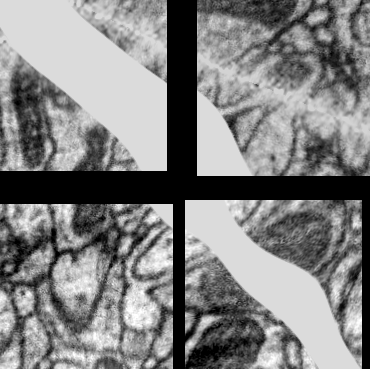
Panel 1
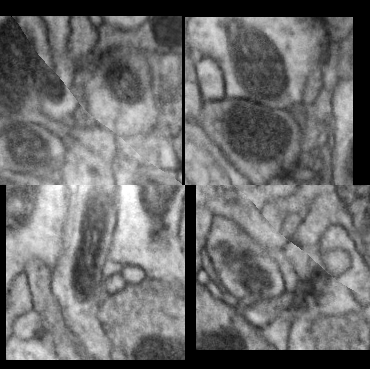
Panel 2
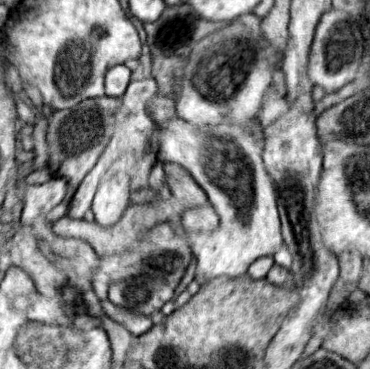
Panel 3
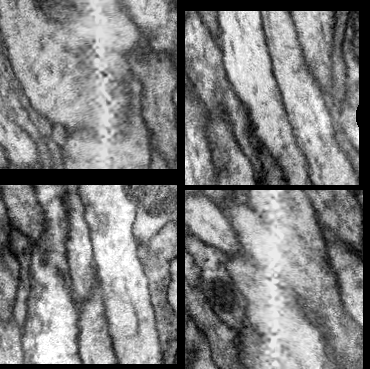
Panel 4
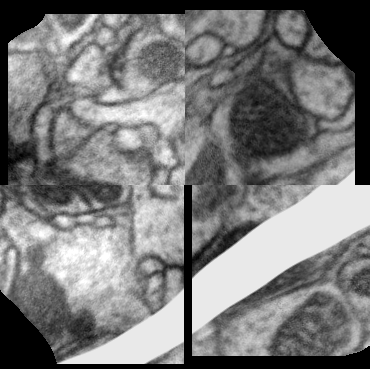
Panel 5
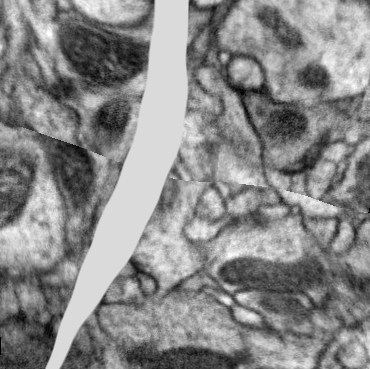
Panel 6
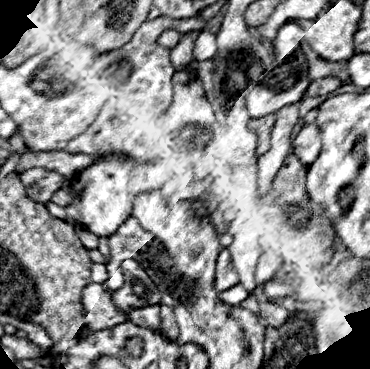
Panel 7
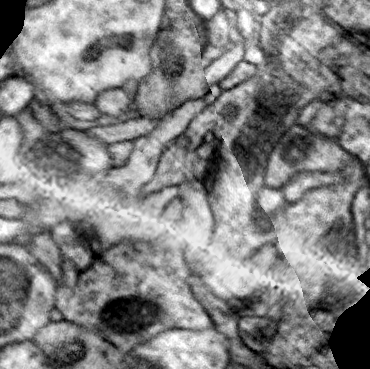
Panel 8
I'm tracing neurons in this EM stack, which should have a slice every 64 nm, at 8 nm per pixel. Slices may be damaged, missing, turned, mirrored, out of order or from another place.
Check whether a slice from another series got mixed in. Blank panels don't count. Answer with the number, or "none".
4

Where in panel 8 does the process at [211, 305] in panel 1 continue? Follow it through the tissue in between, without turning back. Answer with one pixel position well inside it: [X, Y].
[182, 69]

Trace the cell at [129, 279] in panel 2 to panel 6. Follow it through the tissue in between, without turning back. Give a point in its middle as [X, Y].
[148, 284]

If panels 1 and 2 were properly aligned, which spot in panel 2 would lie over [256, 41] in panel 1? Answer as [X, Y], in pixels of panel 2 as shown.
[218, 306]

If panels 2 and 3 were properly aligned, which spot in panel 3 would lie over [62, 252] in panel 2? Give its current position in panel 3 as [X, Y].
[327, 239]

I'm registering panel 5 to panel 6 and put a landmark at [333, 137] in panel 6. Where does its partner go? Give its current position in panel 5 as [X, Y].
[120, 33]

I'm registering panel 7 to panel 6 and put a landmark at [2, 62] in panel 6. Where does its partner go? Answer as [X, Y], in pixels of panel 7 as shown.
[174, 22]

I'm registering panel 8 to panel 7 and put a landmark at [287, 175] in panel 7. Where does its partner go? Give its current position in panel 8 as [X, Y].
[149, 102]

